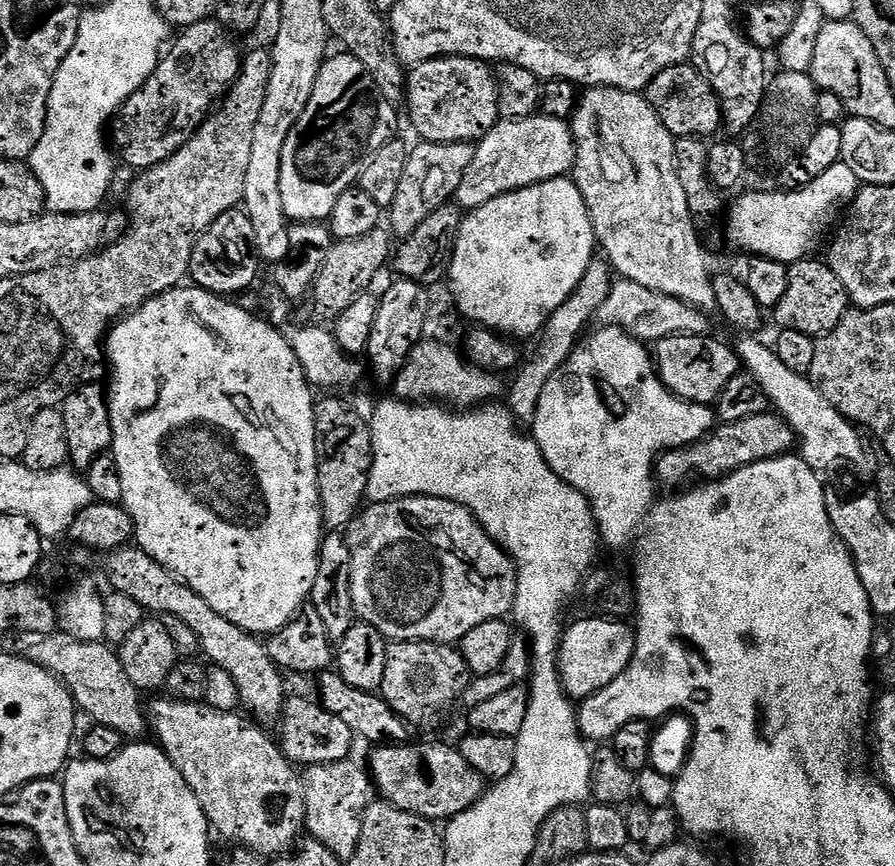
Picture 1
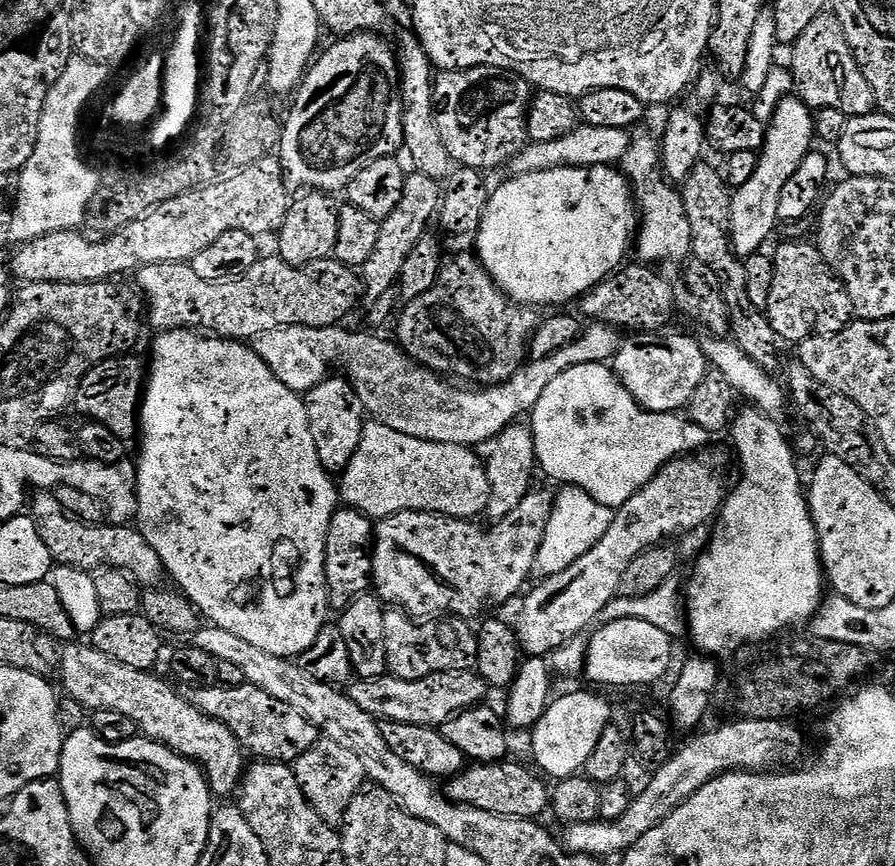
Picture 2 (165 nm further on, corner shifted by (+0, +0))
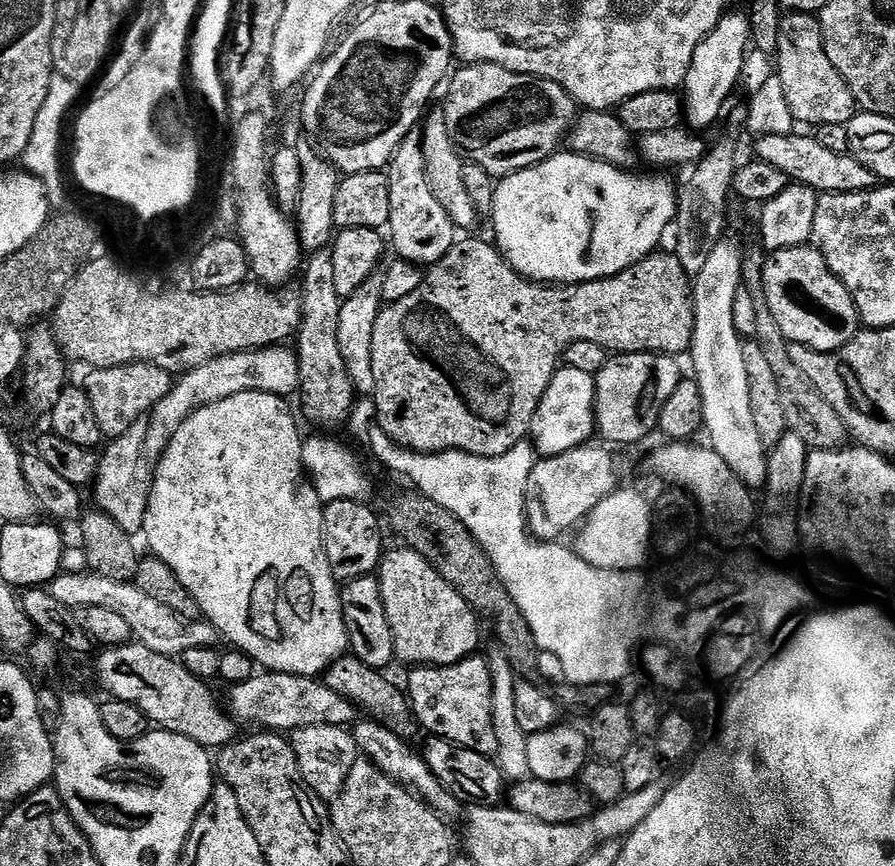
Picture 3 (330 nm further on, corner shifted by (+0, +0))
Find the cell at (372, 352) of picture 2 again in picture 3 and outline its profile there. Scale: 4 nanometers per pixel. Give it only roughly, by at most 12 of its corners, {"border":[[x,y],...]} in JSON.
{"border":[[291,347],[210,358],[103,449],[95,507],[139,533],[178,426],[239,392],[291,397]]}

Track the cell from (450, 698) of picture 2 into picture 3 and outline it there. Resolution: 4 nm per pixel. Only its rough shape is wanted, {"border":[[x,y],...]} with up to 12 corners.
{"border":[[264,670],[231,685],[237,721],[277,734],[348,728],[356,705],[320,678]]}

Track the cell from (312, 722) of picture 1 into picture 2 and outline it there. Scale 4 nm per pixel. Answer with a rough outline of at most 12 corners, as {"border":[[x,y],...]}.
{"border":[[247,682],[198,688],[199,712],[245,753],[291,765],[321,739],[298,710]]}

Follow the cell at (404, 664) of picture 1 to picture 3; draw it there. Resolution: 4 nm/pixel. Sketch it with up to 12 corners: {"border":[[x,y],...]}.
{"border":[[407,546],[378,569],[395,659],[473,655],[477,613]]}

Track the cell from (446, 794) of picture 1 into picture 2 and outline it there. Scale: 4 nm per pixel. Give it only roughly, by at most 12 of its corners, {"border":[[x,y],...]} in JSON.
{"border":[[473,763],[445,783],[456,804],[540,818],[549,785],[531,767]]}

